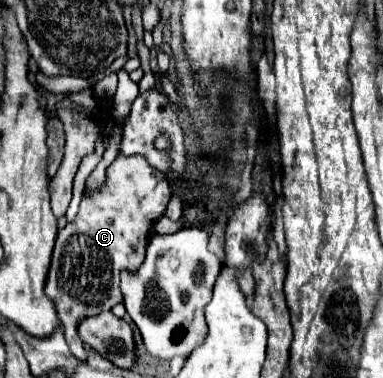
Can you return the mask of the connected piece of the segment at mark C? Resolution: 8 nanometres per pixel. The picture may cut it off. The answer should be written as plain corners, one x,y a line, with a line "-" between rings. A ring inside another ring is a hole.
119,155
107,169
105,185
89,199
83,199
75,221
59,231
45,281
45,295
55,303
73,355
85,355
85,345
77,335
77,323
83,317
109,311
123,301
119,289
121,271
139,269
145,259
147,235
153,221
165,213
169,199
171,187
161,171
151,169
141,155

